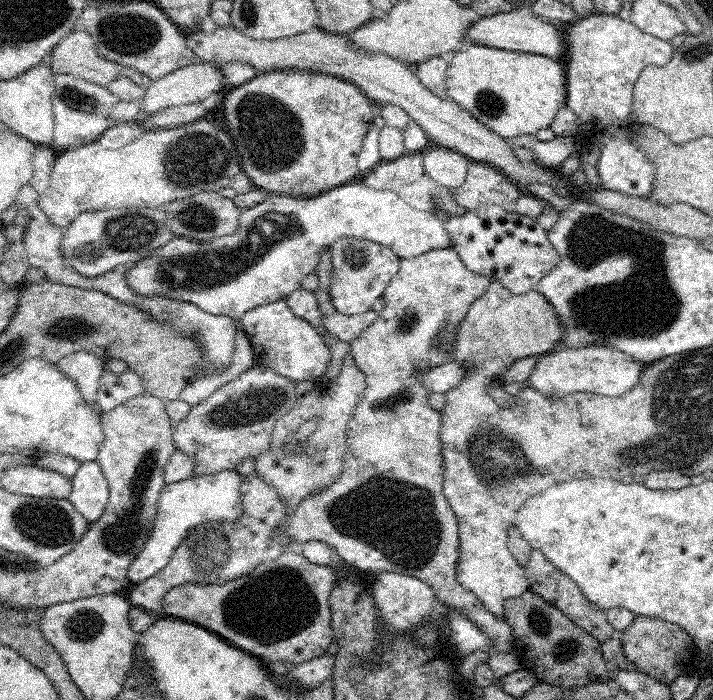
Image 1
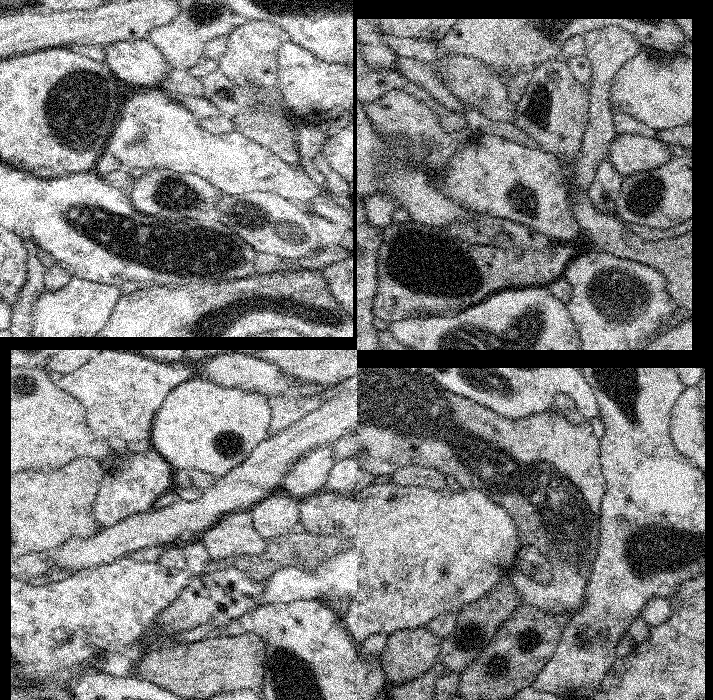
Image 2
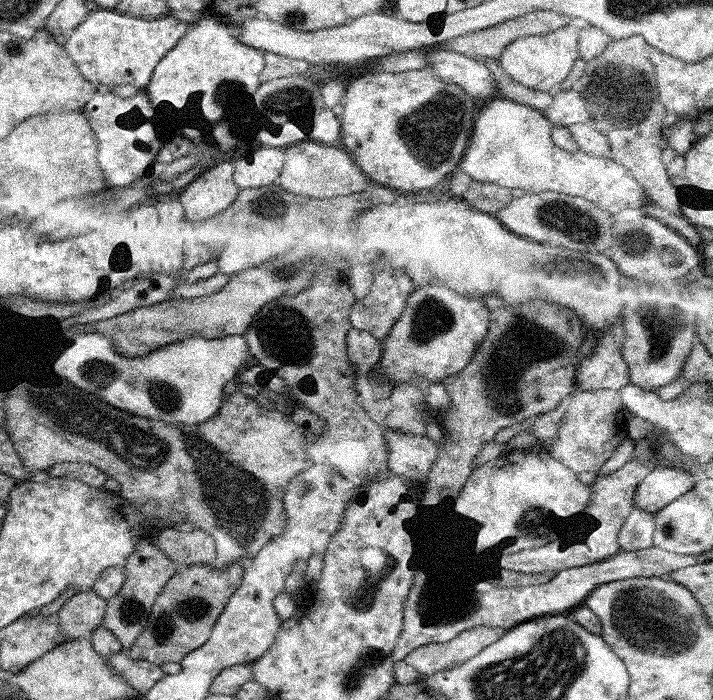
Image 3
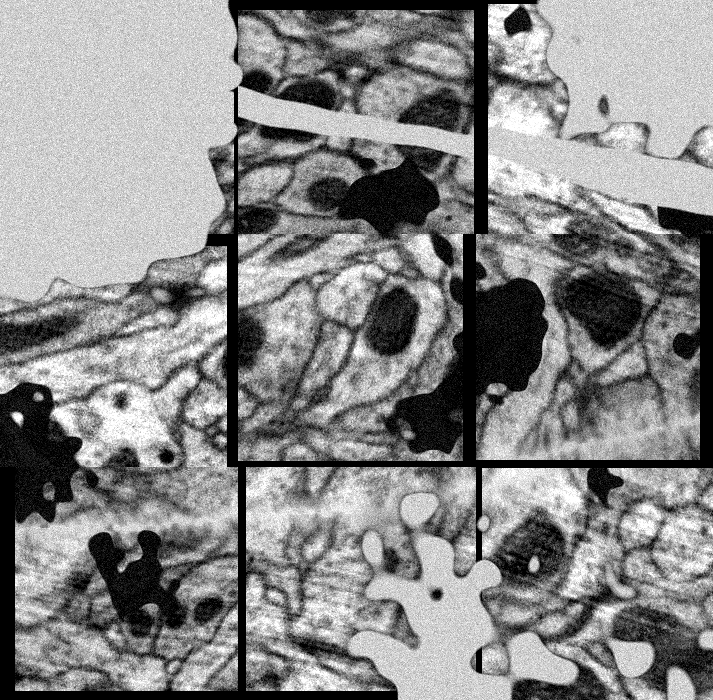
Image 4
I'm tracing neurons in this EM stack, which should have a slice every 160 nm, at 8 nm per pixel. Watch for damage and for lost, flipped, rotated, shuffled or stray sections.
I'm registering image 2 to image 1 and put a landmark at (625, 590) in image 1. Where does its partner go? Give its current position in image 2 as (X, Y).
(435, 613)

